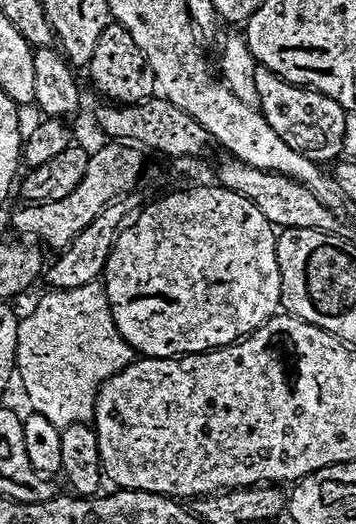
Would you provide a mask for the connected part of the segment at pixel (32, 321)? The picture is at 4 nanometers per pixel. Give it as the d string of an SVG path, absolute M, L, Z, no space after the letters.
M97 284L49 292L31 316L22 317L17 323L16 377L21 377L21 386L29 397L30 407L58 428L88 423L95 414L97 391L134 358L135 351L117 331L107 296Z

